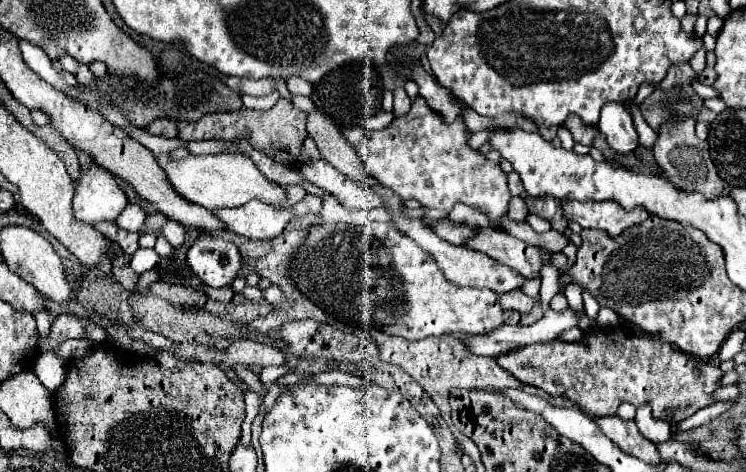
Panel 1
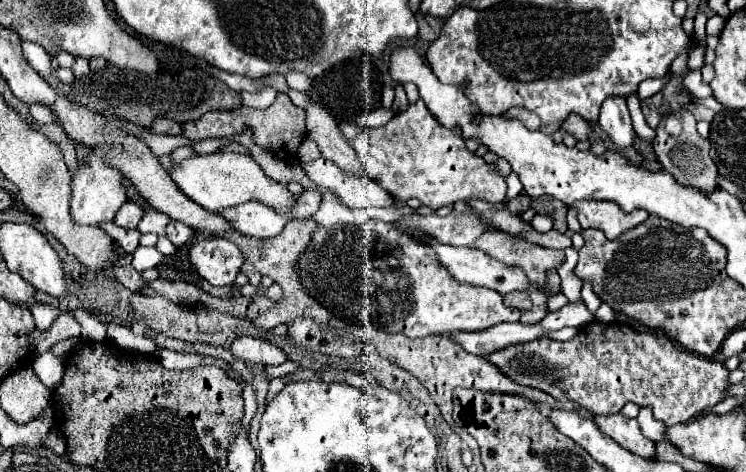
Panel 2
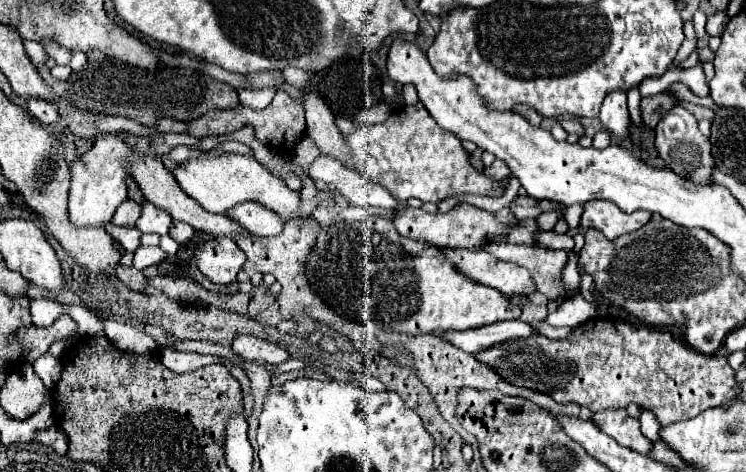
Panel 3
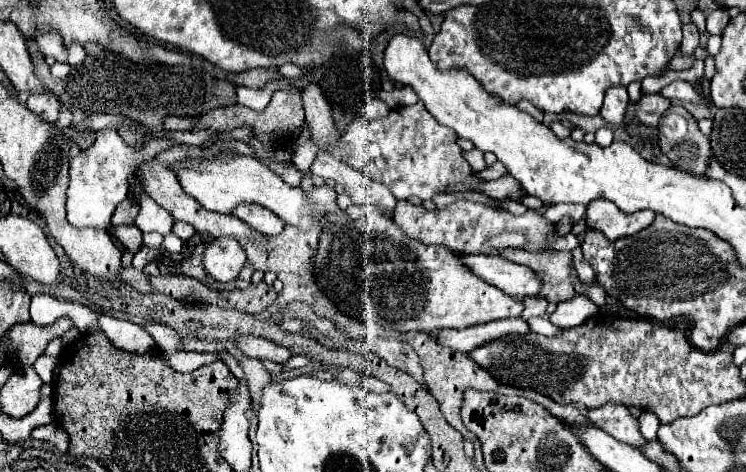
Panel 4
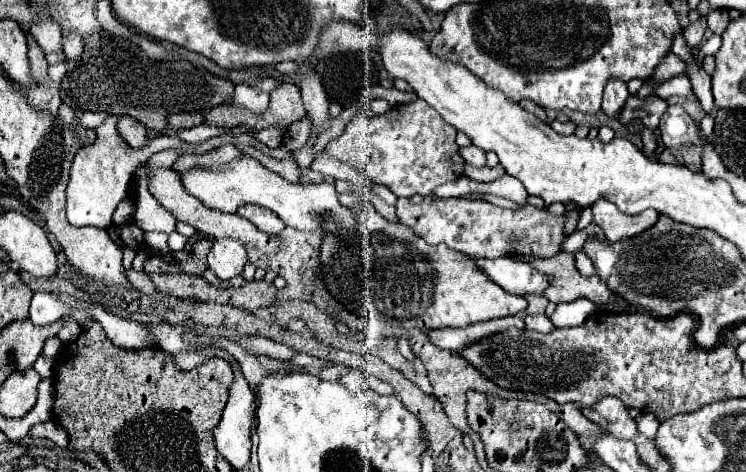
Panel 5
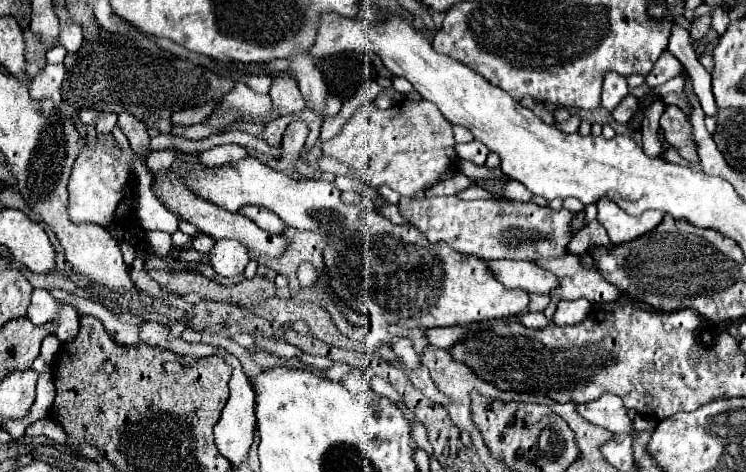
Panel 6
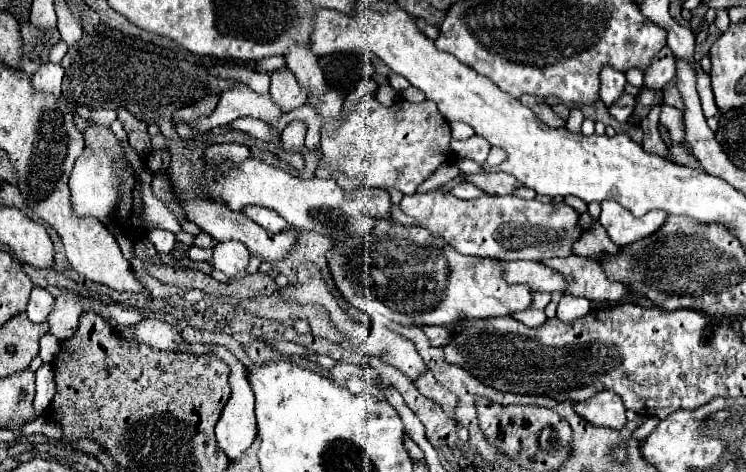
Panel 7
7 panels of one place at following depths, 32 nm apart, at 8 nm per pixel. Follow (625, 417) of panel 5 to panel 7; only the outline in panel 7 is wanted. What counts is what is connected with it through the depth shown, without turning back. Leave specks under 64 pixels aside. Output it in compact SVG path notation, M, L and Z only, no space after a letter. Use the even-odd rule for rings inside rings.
M602 390L584 402L574 402L574 408L580 416L584 416L588 422L596 426L608 426L608 428L622 430L624 424L628 422L626 408L620 396L616 396L610 390Z

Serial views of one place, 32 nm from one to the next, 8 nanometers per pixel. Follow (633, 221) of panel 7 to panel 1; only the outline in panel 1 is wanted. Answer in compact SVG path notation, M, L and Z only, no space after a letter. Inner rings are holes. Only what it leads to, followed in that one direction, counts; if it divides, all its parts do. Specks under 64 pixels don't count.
M562 200L566 220L578 222L582 228L600 228L608 236L618 236L624 230L644 222L650 214L644 208L624 212L616 202L568 202Z

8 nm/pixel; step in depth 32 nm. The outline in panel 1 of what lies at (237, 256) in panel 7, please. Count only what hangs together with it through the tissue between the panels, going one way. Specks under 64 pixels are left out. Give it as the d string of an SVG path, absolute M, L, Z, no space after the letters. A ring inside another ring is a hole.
M202 236L188 250L188 264L194 274L212 288L234 282L244 258L234 242L220 236Z

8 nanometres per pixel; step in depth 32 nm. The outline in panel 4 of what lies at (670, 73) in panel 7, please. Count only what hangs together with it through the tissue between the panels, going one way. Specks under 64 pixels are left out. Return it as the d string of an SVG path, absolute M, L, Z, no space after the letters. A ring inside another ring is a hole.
M674 56L674 58L670 58L670 62L668 62L668 64L666 64L666 68L662 70L662 74L670 72L670 70L686 70L686 68L690 68L692 64L694 64L694 56L690 56L690 58Z

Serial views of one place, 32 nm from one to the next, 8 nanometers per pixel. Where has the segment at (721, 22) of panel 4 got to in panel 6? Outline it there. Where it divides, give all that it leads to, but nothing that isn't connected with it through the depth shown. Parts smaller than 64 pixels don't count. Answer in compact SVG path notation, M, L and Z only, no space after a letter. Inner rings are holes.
M716 8L716 10L714 10L714 16L712 16L712 28L714 28L718 34L722 34L722 32L728 28L728 22L730 22L730 18L728 18L728 8Z

